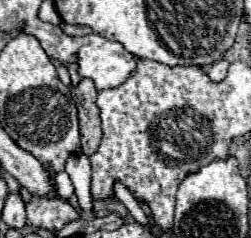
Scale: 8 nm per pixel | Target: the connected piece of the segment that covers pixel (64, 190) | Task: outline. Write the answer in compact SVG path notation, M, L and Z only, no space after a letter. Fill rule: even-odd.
M58 173L58 175L56 175L56 187L58 187L58 195L60 195L64 201L70 201L72 191L70 191L70 183L68 183L68 175L66 175L66 173Z

